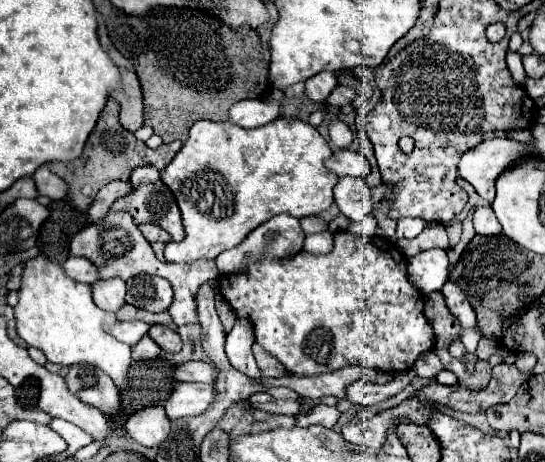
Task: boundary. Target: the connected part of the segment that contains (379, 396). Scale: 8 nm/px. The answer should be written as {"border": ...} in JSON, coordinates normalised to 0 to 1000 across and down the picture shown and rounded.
{"border":[[[752,799],[752,803],[741,803],[741,807],[730,807],[719,825],[701,829],[701,833],[679,829],[679,825],[653,825],[639,838],[635,864],[650,877],[679,881],[679,877],[690,877],[705,864],[716,864],[719,855],[738,846],[760,816],[763,816],[763,807]]]}

